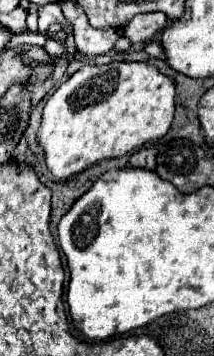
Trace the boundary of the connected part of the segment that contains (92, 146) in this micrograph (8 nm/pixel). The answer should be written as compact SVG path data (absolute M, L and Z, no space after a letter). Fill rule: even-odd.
M113 62L107 66L85 64L67 82L63 82L47 100L43 120L37 130L37 142L43 148L49 172L61 180L83 172L87 166L103 158L119 158L137 146L159 140L167 134L173 122L175 86L173 80L161 74L153 64L145 62Z

